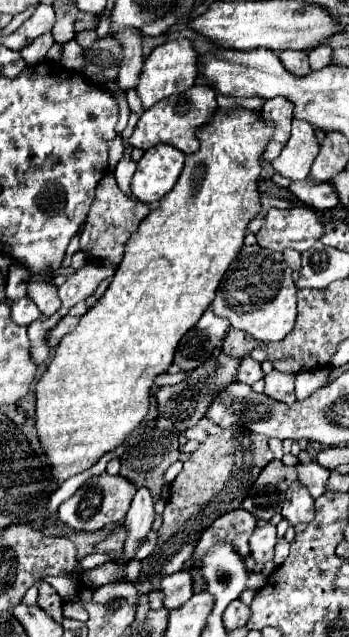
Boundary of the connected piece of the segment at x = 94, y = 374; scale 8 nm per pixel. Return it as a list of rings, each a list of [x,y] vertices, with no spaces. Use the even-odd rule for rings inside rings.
[[[216,108],[210,120],[196,130],[200,150],[186,156],[184,170],[174,190],[162,198],[158,208],[138,224],[136,232],[132,232],[126,242],[124,258],[104,296],[98,298],[80,318],[78,326],[60,340],[48,370],[36,384],[36,430],[58,484],[88,470],[106,452],[120,446],[144,420],[150,406],[154,376],[168,370],[180,338],[212,304],[224,272],[244,244],[248,224],[260,214],[256,182],[262,170],[262,154],[272,132],[272,122],[264,120],[256,110]]]

